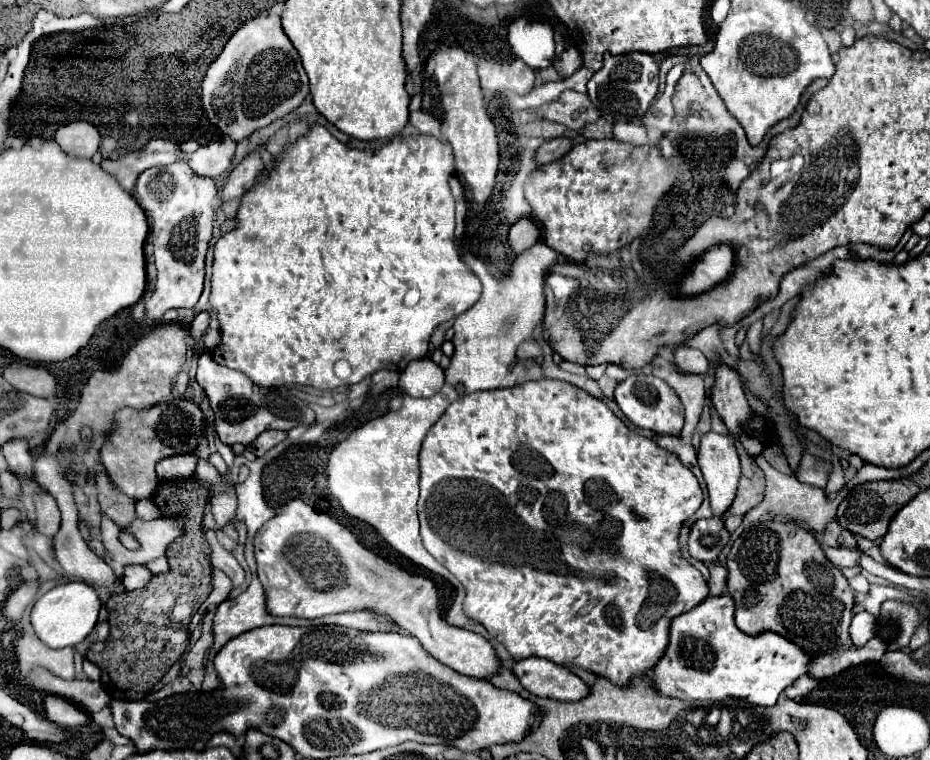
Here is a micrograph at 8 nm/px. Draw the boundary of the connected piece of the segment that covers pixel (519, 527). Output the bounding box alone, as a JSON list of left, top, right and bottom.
[419,378,709,688]

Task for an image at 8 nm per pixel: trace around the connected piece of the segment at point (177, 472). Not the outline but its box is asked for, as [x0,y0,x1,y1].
[157,452,199,478]

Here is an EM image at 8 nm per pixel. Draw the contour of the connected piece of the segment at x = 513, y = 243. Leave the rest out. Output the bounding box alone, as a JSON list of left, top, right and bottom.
[509,218,539,256]

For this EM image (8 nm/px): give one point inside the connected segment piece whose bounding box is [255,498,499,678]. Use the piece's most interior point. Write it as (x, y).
(311, 566)

